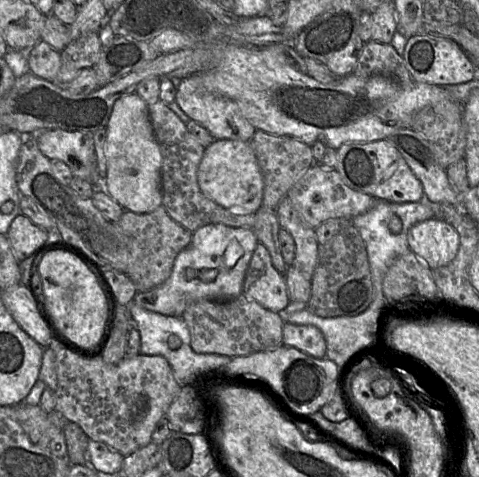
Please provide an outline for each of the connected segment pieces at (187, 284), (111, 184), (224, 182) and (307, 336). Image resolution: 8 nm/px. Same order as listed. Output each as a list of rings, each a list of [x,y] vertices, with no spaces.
[[[223,224],[202,226],[192,233],[189,245],[175,258],[170,277],[152,290],[138,292],[133,302],[145,310],[181,317],[191,301],[241,296],[245,274],[257,245],[258,240],[251,228]]]
[[[136,93],[122,96],[113,106],[106,130],[105,191],[125,211],[149,213],[162,206],[162,154],[154,135],[148,103]]]
[[[215,139],[204,149],[197,170],[197,180],[202,193],[226,209],[256,214],[262,206],[264,180],[250,142]]]
[[[284,323],[283,345],[296,348],[314,358],[326,358],[326,341],[322,332],[312,325]]]

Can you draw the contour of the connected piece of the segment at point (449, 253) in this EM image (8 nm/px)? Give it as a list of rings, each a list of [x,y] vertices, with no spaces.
[[[430,218],[413,225],[407,234],[409,249],[431,270],[446,266],[459,249],[456,229],[440,218]]]

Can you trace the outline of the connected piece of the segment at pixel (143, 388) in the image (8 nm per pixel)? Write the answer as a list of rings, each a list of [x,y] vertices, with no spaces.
[[[50,338],[50,346],[55,350],[57,388],[55,411],[65,421],[79,425],[91,440],[102,441],[119,451],[124,457],[148,445],[158,421],[166,416],[169,406],[178,395],[181,386],[175,380],[167,360],[159,355],[126,356],[118,364],[106,363],[102,357],[82,358]]]

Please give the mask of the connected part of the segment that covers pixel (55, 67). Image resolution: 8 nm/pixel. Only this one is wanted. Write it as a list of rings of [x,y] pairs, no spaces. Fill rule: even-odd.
[[[39,40],[25,55],[29,72],[43,79],[56,79],[61,67],[61,52]]]

